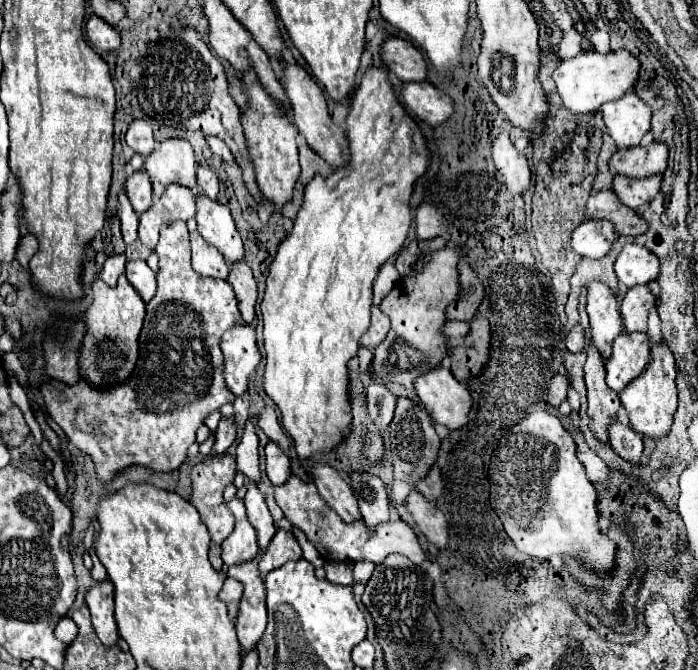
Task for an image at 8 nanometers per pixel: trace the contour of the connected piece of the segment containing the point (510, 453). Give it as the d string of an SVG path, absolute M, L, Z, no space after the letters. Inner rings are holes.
M532 412L528 418L512 426L498 442L490 460L490 504L520 552L544 560L554 554L572 556L580 566L596 572L598 576L610 576L616 568L616 542L600 532L596 500L598 494L586 478L584 466L576 458L576 444L556 416L548 412Z

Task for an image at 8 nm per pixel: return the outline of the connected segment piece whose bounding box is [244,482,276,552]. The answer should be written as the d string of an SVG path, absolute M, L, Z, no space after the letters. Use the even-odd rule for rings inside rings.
M248 482L246 488L248 488L246 498L244 498L246 516L248 516L248 522L256 530L258 548L260 548L260 552L264 552L276 534L276 526L274 526L274 520L268 512L268 506L266 506L266 500L264 500L264 494L260 492L260 488L252 482Z

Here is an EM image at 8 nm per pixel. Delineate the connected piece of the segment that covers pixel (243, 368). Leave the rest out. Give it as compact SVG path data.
M238 322L222 334L220 348L224 354L224 378L228 388L242 396L248 388L248 378L260 362L254 326Z

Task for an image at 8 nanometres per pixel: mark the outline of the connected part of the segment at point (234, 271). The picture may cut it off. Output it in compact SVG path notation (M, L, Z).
M244 260L234 262L230 266L228 282L232 284L232 288L236 292L242 320L248 320L252 324L252 320L256 316L256 310L254 310L254 306L256 306L256 280L252 276L250 266Z

